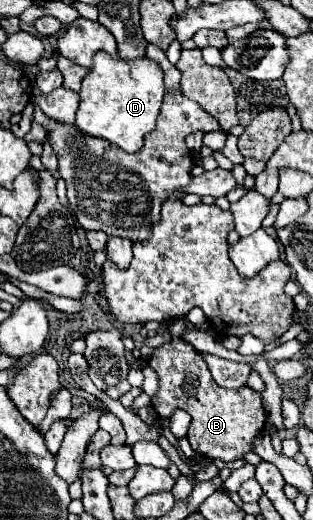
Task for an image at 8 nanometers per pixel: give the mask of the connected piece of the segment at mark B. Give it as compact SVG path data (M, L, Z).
M180 339L158 347L148 363L158 373L158 393L152 399L156 415L160 419L170 419L176 409L190 413L192 423L188 427L188 441L196 453L210 459L232 461L250 451L252 441L260 435L266 423L260 393L250 387L226 389L216 385L200 353Z

